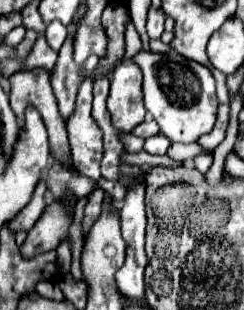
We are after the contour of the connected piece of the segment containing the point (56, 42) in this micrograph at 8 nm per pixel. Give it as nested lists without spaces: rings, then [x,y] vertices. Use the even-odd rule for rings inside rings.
[[[55,20],[55,22],[51,22],[51,24],[47,26],[47,44],[49,44],[55,52],[59,52],[59,48],[61,48],[61,44],[63,44],[65,38],[67,38],[67,28],[65,28],[59,20]]]

